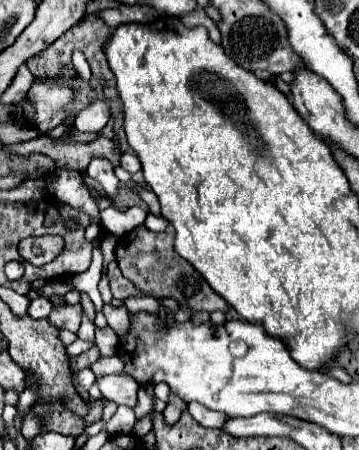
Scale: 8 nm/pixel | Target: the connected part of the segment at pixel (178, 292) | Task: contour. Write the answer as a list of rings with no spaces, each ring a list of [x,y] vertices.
[[[143,225],[125,233],[119,239],[115,251],[123,277],[133,281],[145,295],[151,295],[155,299],[173,297],[177,303],[189,307],[191,313],[199,313],[199,311],[227,313],[229,311],[227,301],[209,287],[209,283],[195,271],[195,267],[191,267],[191,263],[187,263],[181,255],[177,255],[177,251],[173,249],[173,239],[175,239],[173,229],[163,233],[153,233]]]

